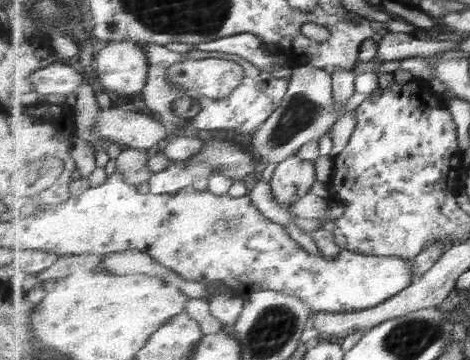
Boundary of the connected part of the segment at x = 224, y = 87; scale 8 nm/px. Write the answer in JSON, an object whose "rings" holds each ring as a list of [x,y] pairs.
{"rings":[[[207,58],[187,60],[173,65],[170,79],[191,95],[225,98],[235,92],[245,80],[245,68],[233,60]]]}

